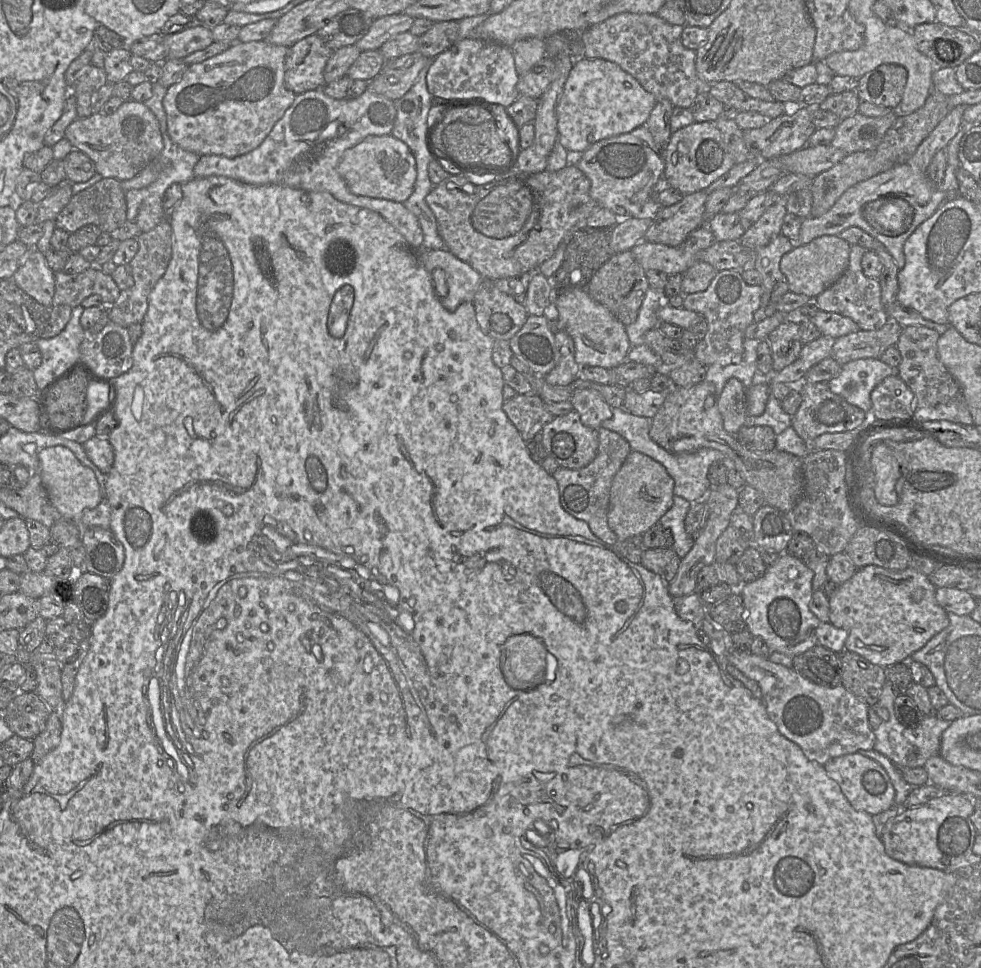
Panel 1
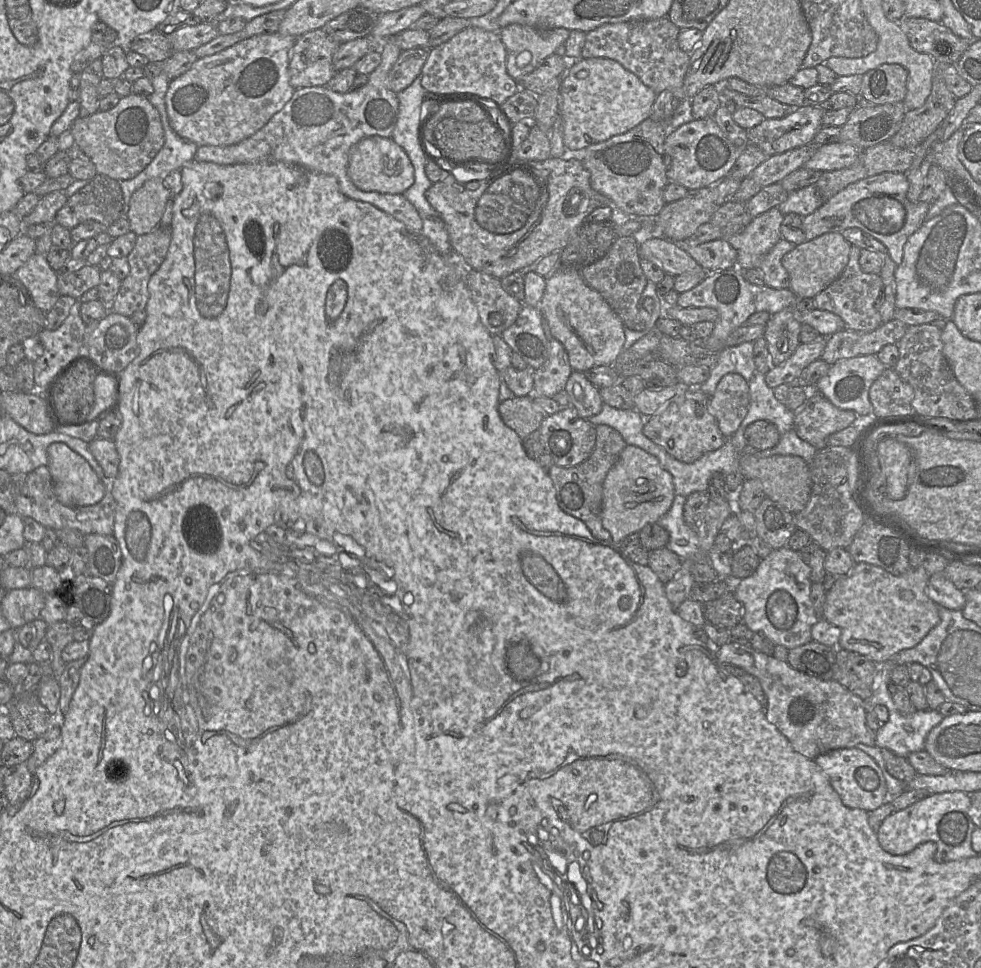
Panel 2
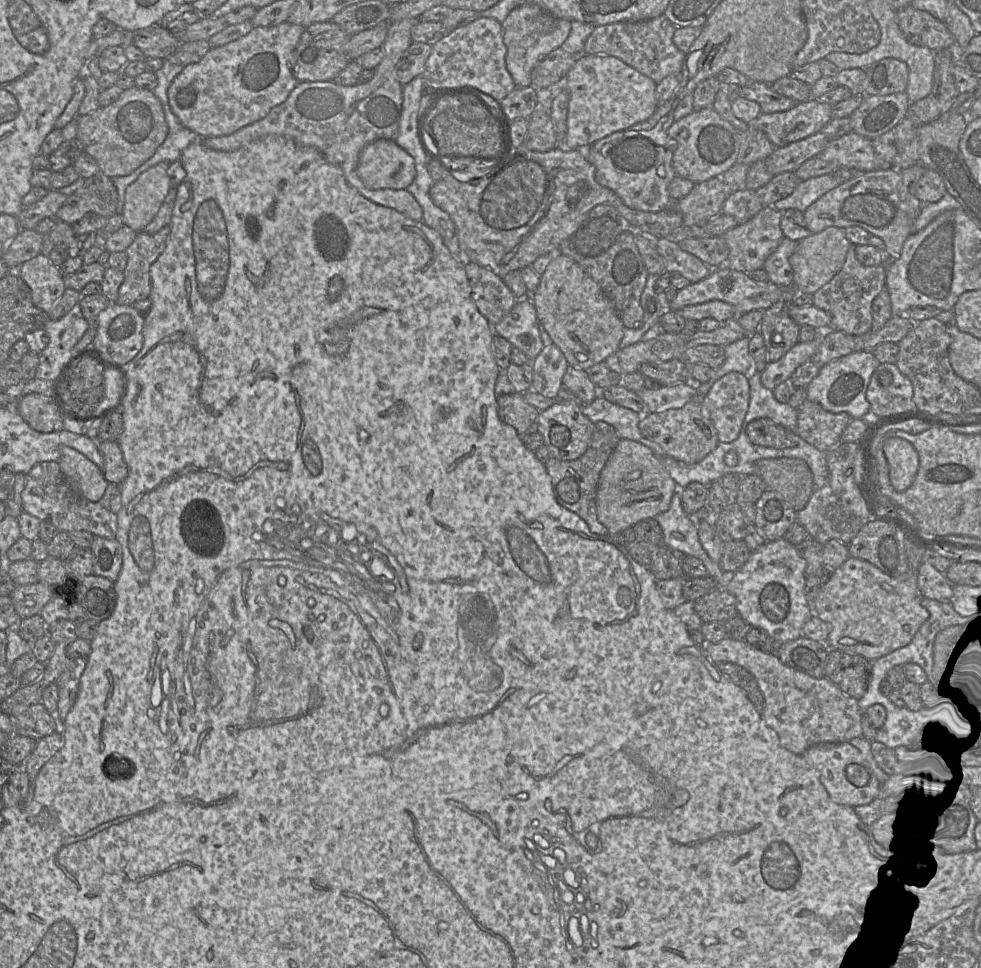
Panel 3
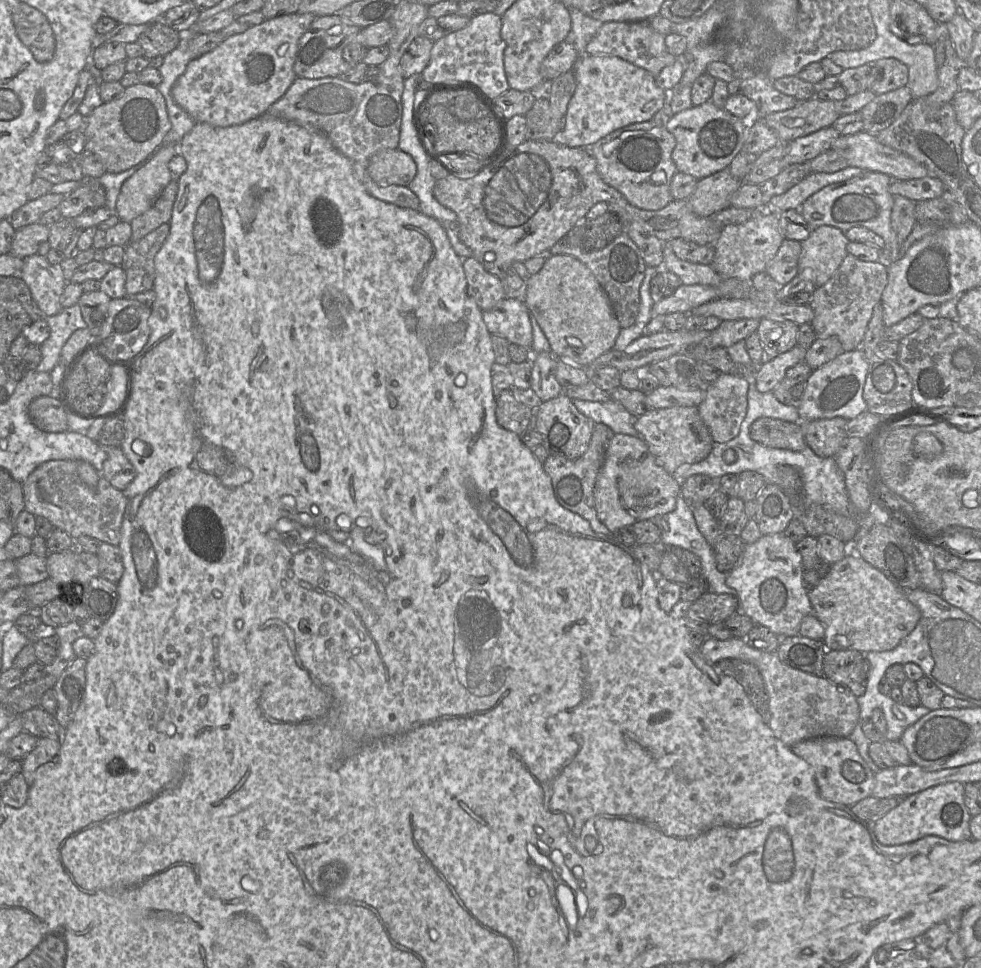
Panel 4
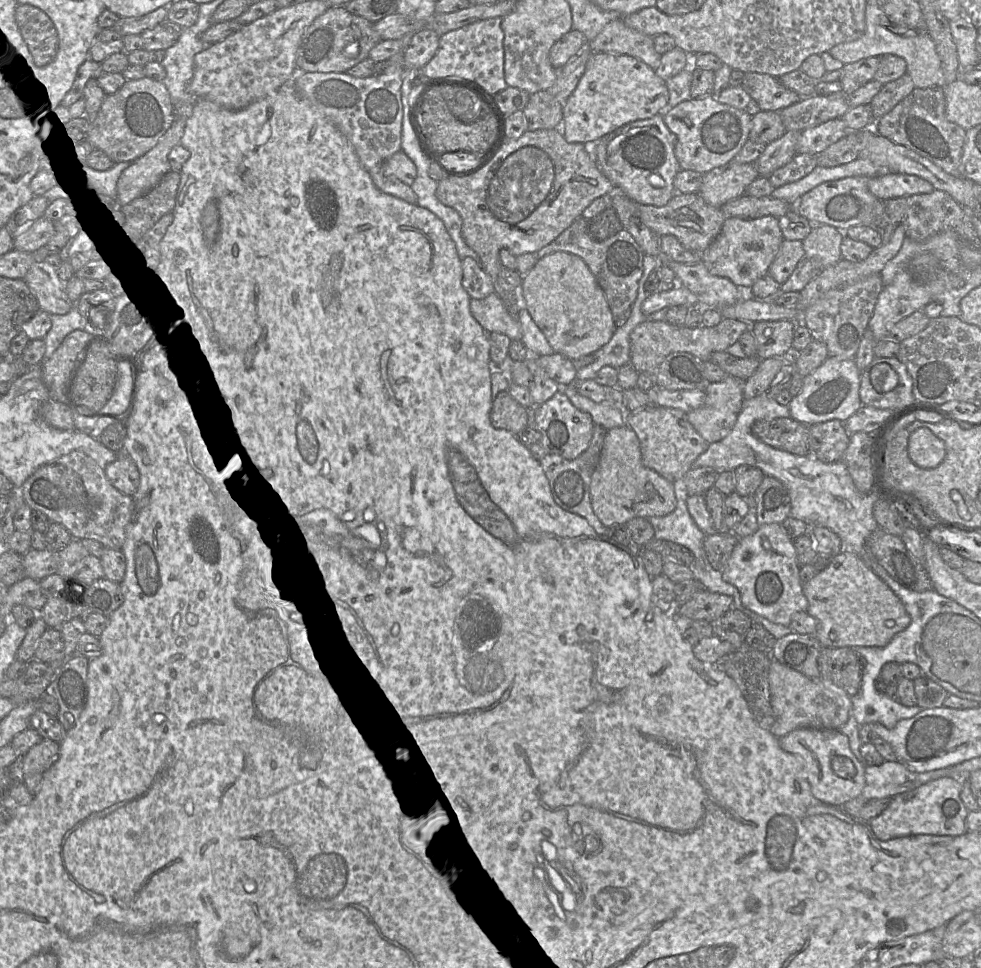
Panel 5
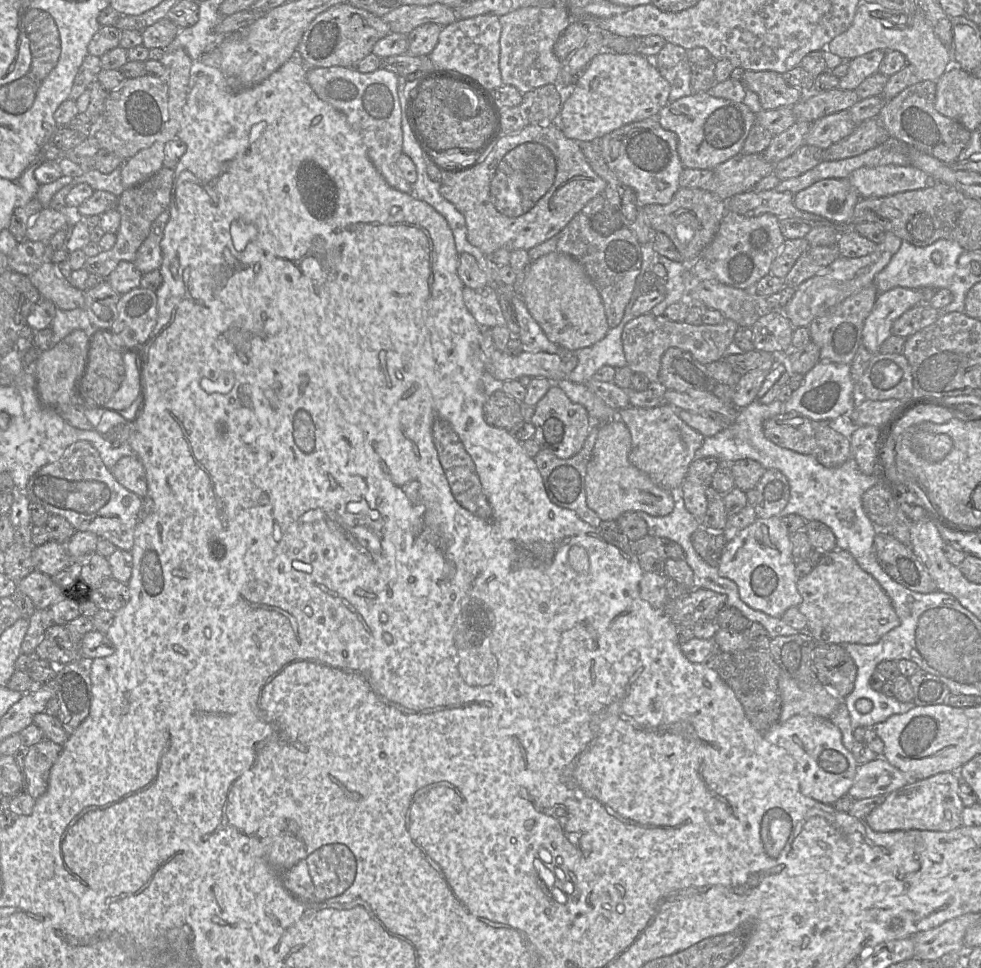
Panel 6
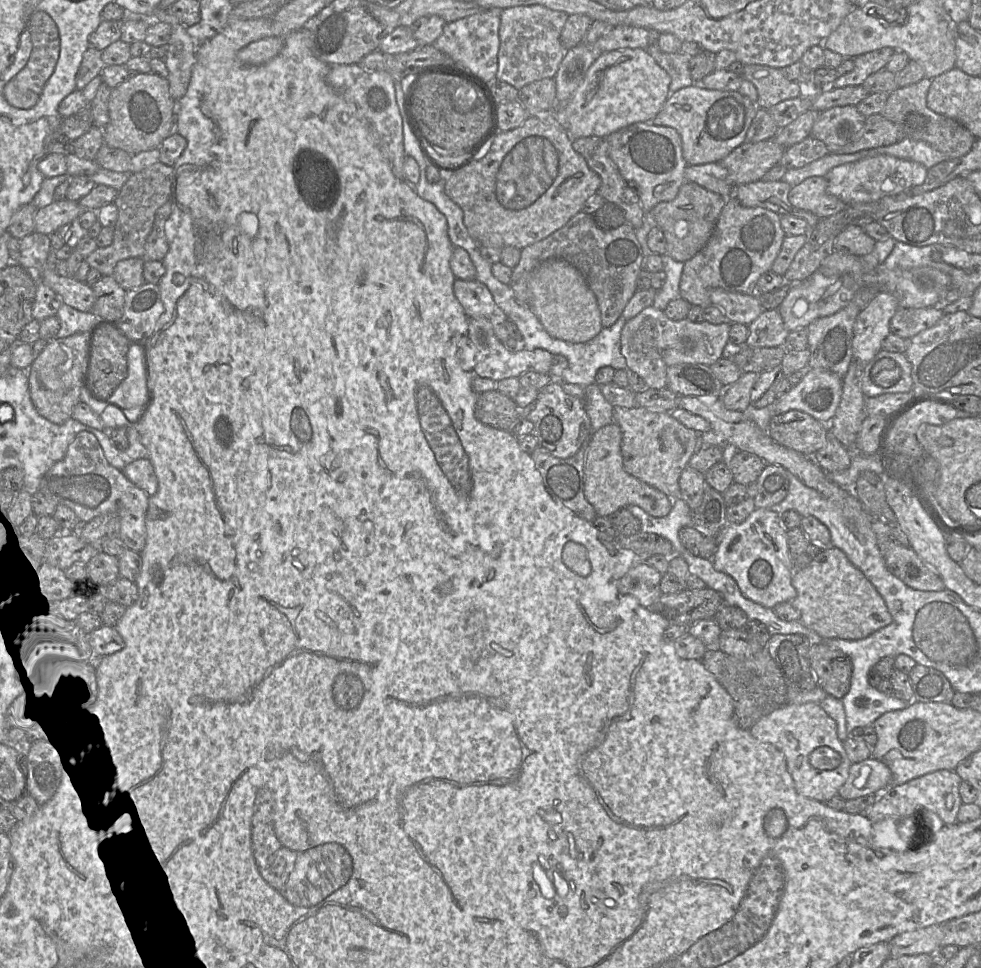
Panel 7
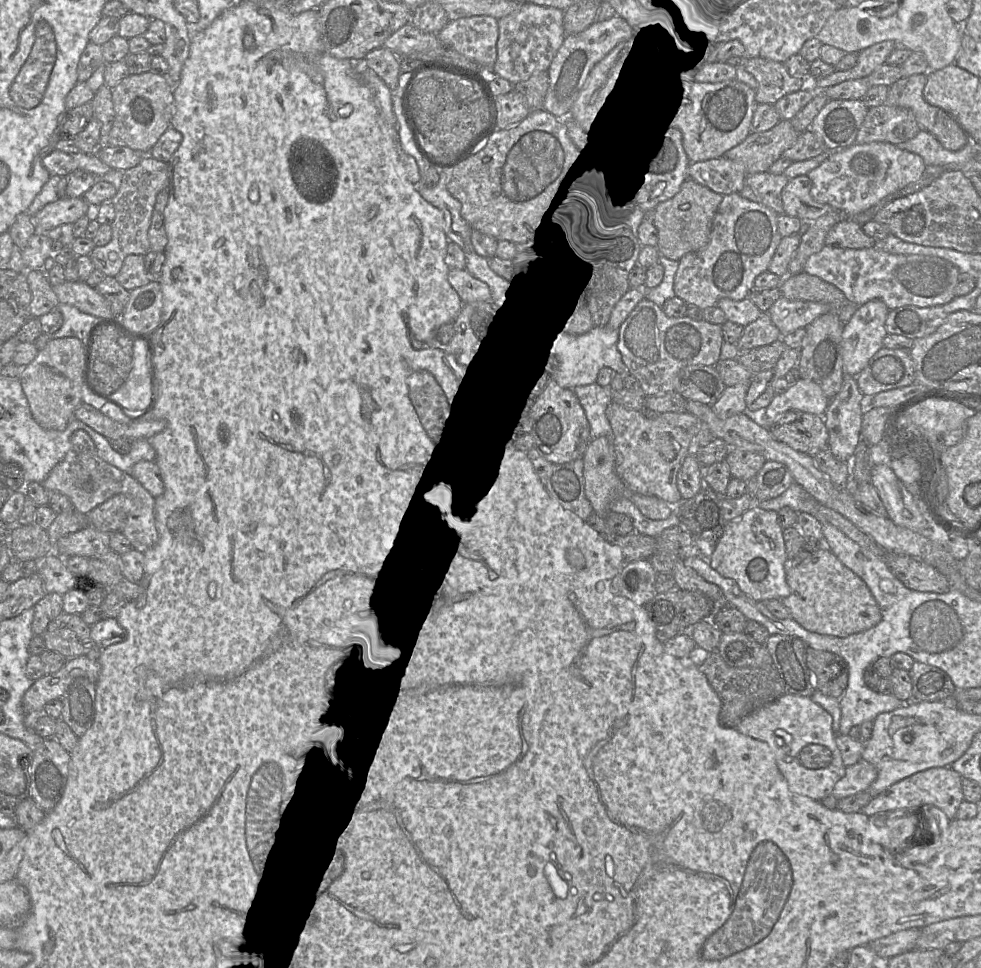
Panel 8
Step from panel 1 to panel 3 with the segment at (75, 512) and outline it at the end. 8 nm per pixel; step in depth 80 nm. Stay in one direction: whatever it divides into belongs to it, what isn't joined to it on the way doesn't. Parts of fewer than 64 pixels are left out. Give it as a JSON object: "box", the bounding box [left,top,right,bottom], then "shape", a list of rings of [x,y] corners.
{"box":[58,446,108,502],"shape":[[[63,446],[58,464],[66,481],[83,498],[97,502],[103,497],[108,482],[100,469],[83,454]]]}

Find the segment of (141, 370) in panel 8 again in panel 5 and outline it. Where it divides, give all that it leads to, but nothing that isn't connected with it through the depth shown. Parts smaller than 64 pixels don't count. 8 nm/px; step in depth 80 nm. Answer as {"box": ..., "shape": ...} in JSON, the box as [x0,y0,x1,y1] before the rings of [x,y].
{"box":[98,359,135,419],"shape":[[[128,359],[118,363],[118,379],[114,392],[107,404],[98,412],[119,419],[125,417],[134,400],[135,365]]]}

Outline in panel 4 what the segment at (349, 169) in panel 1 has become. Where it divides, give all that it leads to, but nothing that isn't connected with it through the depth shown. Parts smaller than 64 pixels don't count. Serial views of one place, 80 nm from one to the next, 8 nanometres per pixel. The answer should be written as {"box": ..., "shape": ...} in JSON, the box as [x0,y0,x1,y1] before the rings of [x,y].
{"box":[367,148,417,187],"shape":[[[396,148],[374,154],[369,161],[367,172],[381,187],[408,186],[414,179],[417,168],[409,154]]]}

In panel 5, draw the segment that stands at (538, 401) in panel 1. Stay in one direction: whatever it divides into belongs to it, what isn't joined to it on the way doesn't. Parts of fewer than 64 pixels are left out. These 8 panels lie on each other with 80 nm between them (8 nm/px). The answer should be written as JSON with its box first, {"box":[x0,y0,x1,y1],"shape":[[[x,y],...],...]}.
{"box":[490,390,527,434],"shape":[[[508,390],[498,393],[490,411],[490,421],[494,428],[517,434],[527,427],[527,420],[527,408],[516,401]]]}

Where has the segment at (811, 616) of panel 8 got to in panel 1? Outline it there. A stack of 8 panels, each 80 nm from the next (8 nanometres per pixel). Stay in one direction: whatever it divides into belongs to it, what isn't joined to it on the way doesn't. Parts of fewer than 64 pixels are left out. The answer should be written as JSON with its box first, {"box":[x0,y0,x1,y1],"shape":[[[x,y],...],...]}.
{"box":[829,565,949,668],"shape":[[[877,565],[864,566],[858,568],[849,580],[839,585],[829,596],[829,622],[848,632],[845,651],[855,652],[883,668],[908,662],[914,652],[949,625],[948,613],[935,598],[936,588],[929,576],[911,567],[889,570]]]}

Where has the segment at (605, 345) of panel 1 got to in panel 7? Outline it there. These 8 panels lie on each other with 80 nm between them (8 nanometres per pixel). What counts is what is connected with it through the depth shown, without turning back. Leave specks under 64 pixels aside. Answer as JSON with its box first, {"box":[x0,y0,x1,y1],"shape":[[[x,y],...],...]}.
{"box":[528,259,603,343],"shape":[[[548,259],[541,263],[528,281],[528,290],[529,308],[552,337],[570,343],[584,343],[603,329],[595,294],[580,271],[569,262]]]}

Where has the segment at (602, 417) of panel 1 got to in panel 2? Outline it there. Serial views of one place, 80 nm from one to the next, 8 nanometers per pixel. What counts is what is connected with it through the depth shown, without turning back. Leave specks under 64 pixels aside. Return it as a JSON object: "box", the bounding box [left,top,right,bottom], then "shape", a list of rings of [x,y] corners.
{"box":[565,370,604,419],"shape":[[[573,370],[565,390],[570,398],[570,405],[577,410],[580,417],[589,419],[601,412],[604,401],[599,388],[592,384],[583,372]]]}

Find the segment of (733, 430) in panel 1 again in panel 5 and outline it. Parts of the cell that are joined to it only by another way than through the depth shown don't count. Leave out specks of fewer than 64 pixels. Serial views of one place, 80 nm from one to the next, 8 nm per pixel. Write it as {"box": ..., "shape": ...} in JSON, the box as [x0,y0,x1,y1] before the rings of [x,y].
{"box":[687,376,744,442],"shape":[[[732,376],[706,388],[702,407],[687,413],[689,422],[708,442],[725,438],[733,429],[744,400],[743,381]]]}

